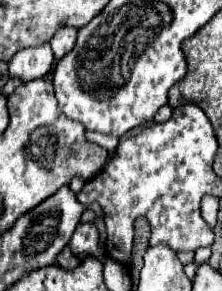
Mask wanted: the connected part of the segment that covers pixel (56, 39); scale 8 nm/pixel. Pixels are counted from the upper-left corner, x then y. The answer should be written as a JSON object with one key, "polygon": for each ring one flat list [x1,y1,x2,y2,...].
{"polygon":[[65,25,65,27,59,27,59,31,53,35,49,43,53,47,53,55,61,59,65,53,69,53,75,47,75,41,77,41,77,29]]}

